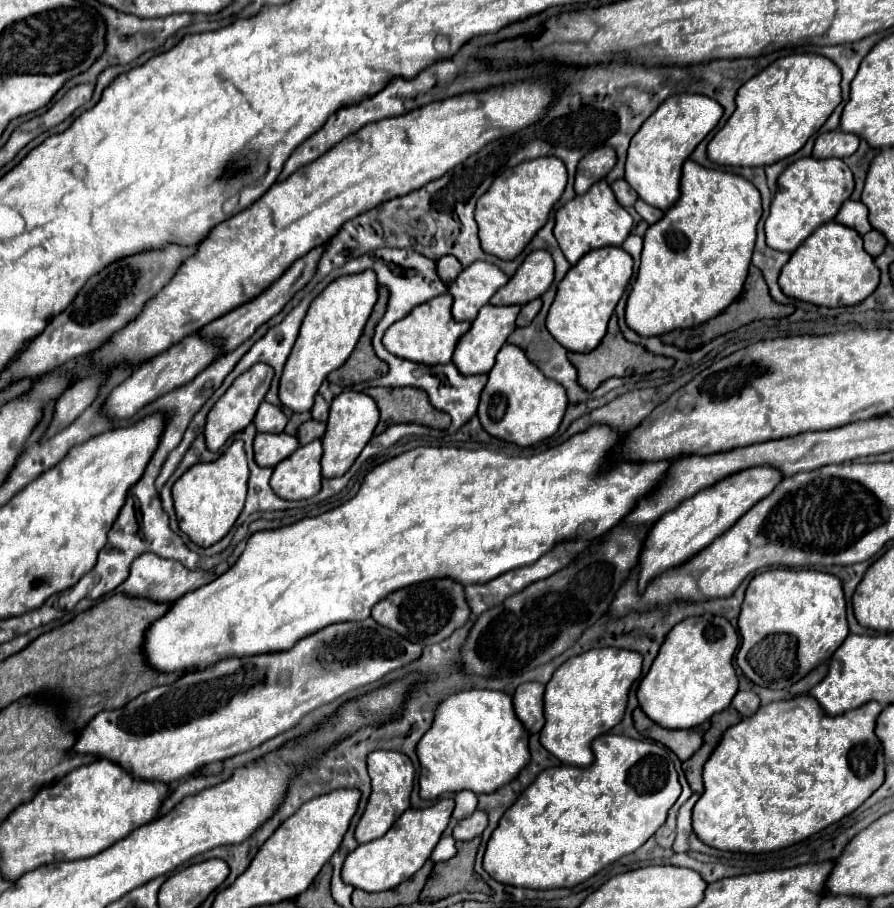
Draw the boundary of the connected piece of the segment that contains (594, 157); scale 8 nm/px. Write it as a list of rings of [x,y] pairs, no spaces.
[[[608,145],[598,147],[588,155],[584,155],[576,171],[576,185],[574,185],[576,193],[580,195],[586,193],[592,187],[592,183],[604,179],[614,165],[616,165],[616,151]]]

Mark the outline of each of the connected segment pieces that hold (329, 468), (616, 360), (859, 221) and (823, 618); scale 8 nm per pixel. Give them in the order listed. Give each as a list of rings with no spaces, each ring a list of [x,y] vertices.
[[[342,391],[340,395],[334,397],[330,405],[330,419],[328,419],[328,429],[322,437],[324,443],[324,455],[322,455],[322,475],[324,477],[340,477],[344,475],[356,457],[362,453],[366,443],[370,441],[376,425],[378,425],[380,413],[376,407],[376,401],[368,397],[366,393],[358,391]]]
[[[622,333],[610,335],[610,351],[602,357],[594,357],[592,361],[578,369],[578,381],[584,389],[594,391],[608,377],[622,377],[626,369],[634,369],[636,373],[650,373],[656,369],[670,369],[676,361],[672,357],[654,355],[646,351],[642,345],[630,343],[622,337]]]
[[[852,199],[844,201],[844,207],[838,211],[834,221],[856,229],[860,235],[872,229],[872,225],[868,223],[868,207],[862,201],[852,201]]]
[[[770,569],[758,573],[748,583],[742,611],[738,617],[738,629],[742,643],[736,653],[736,663],[740,665],[744,675],[752,679],[756,685],[768,685],[768,689],[788,689],[802,677],[806,677],[822,661],[830,659],[834,651],[840,647],[840,643],[844,643],[844,639],[850,635],[842,583],[838,577],[830,573],[812,569]]]

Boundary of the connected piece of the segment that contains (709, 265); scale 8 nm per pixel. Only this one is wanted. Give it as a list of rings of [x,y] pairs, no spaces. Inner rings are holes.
[[[688,159],[682,167],[682,183],[680,183],[680,199],[674,203],[674,207],[670,207],[664,217],[656,223],[650,225],[646,235],[644,235],[644,251],[642,251],[642,263],[636,275],[636,283],[630,289],[630,297],[626,303],[626,323],[628,327],[632,327],[636,333],[644,335],[644,337],[652,337],[652,335],[662,335],[668,333],[672,329],[686,329],[686,327],[694,327],[700,325],[704,321],[708,321],[710,317],[716,317],[718,313],[722,313],[742,291],[744,279],[748,275],[748,267],[750,267],[750,259],[752,259],[752,251],[754,251],[754,243],[756,243],[756,225],[762,217],[762,201],[760,201],[760,193],[758,189],[744,177],[740,175],[732,175],[732,173],[724,173],[724,171],[716,171],[716,169],[708,169],[698,165],[696,161]]]

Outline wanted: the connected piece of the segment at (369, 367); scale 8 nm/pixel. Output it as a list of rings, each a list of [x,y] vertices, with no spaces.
[[[380,287],[378,291],[380,291],[378,303],[376,303],[366,327],[364,327],[364,335],[360,337],[356,351],[352,351],[352,355],[348,357],[344,367],[340,367],[340,369],[336,369],[328,375],[328,381],[338,383],[342,387],[348,387],[348,385],[362,383],[362,381],[368,381],[368,379],[376,379],[376,377],[388,373],[388,365],[382,359],[378,359],[376,353],[372,351],[374,327],[382,319],[384,311],[388,307],[388,287]]]

